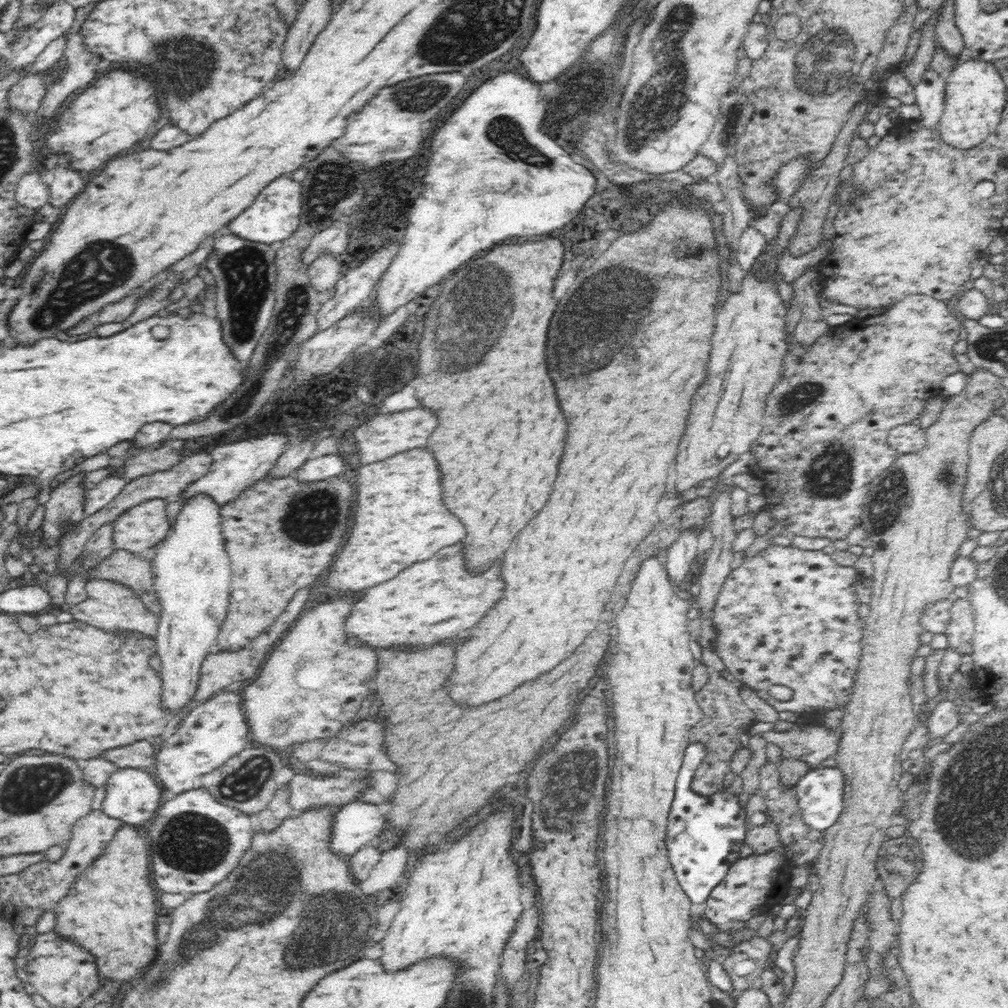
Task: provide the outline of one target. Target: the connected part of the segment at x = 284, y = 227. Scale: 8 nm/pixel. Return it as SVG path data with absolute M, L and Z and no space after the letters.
M290 173L278 176L263 188L252 204L227 226L231 234L244 240L279 245L281 241L290 238L300 224L302 197L301 183L294 181Z

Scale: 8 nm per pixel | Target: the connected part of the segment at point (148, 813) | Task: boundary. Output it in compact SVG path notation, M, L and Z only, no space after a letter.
M138 768L118 769L110 775L106 784L106 795L101 805L104 814L121 820L126 825L144 826L147 820L156 816L160 806L160 794L162 790L148 771Z

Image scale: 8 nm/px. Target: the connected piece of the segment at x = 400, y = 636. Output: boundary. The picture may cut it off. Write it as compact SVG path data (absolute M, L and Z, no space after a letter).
M450 546L434 558L412 564L396 578L366 590L350 616L346 616L346 634L350 642L360 642L370 648L394 648L402 644L422 646L436 644L440 638L452 638L472 628L494 604L502 598L500 564L488 572L472 576L464 570L462 546Z

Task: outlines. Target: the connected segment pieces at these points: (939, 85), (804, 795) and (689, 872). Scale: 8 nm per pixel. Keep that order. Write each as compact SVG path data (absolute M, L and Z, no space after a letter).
M926 70L922 81L914 87L915 99L920 109L920 123L934 129L944 112L945 80L938 72Z
M835 767L813 768L798 780L794 789L808 826L824 832L840 818L845 807L844 784L842 771Z
M690 742L684 750L665 834L671 867L682 891L692 898L694 904L706 903L713 888L724 880L732 864L740 859L740 848L746 838L745 809L740 807L738 796L727 788L703 796L690 787L696 766L706 758L706 754L708 751L701 742Z

